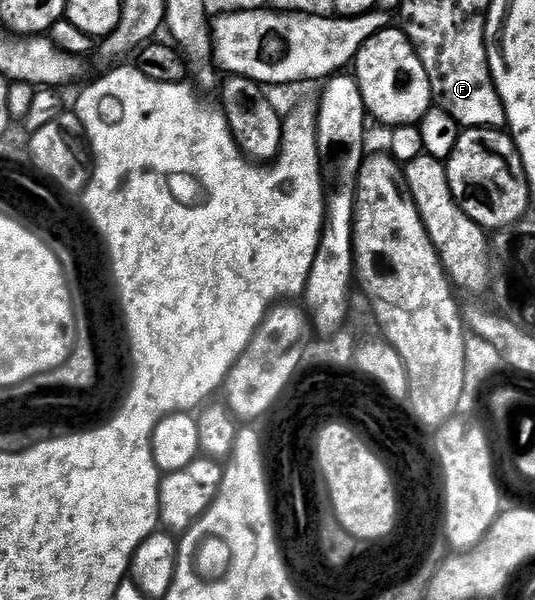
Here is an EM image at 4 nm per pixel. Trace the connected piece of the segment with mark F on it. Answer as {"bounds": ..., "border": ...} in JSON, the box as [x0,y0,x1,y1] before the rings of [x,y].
{"bounds":[405,32,506,129],"border":[[[405,32],[412,42],[420,62],[424,62],[424,70],[428,74],[430,94],[433,103],[444,109],[463,129],[467,128],[492,128],[505,129],[506,111],[502,105],[502,99],[498,93],[498,87],[494,85],[494,79],[490,73],[490,63],[486,61],[486,32]]]}

